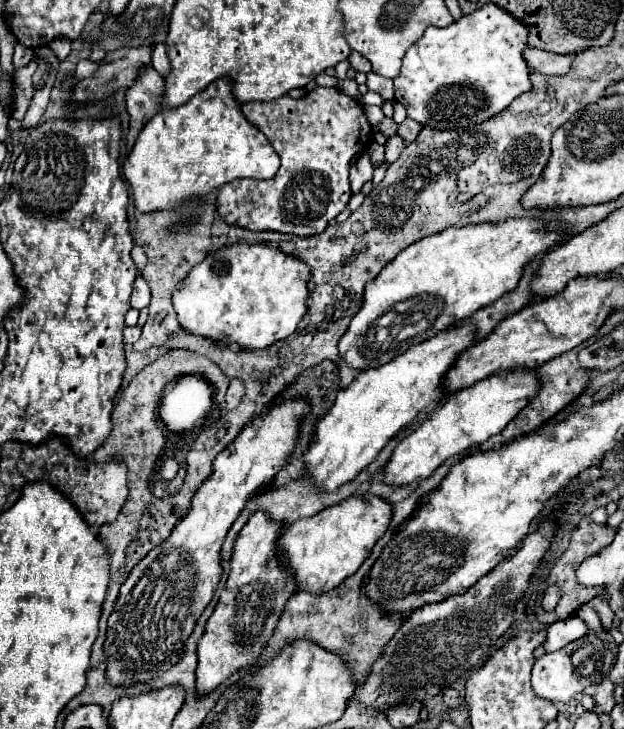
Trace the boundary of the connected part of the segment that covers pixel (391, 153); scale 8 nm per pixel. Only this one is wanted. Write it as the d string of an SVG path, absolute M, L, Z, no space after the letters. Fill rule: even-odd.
M391 136L385 144L385 162L391 162L391 160L397 160L401 150L405 148L405 142L399 138L399 136Z

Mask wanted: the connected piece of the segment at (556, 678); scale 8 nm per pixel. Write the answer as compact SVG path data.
M587 634L585 638L567 644L565 648L545 654L539 660L535 660L533 664L533 672L531 672L531 688L537 696L547 698L555 704L567 704L573 700L575 694L583 692L585 686L599 682L601 678L601 666L603 666L603 650L605 644L599 636L595 634Z

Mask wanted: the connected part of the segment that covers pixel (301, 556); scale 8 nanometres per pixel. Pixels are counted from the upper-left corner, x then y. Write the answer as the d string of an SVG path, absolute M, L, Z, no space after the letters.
M363 494L349 496L315 516L301 518L285 526L277 544L287 560L289 572L295 576L297 588L309 590L311 594L323 594L323 590L333 590L333 586L339 586L345 578L355 574L369 558L375 542L387 532L391 512L393 506L387 500Z

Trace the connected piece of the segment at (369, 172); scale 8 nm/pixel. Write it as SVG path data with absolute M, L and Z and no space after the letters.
M363 152L351 166L351 192L357 194L365 182L369 182L373 178L373 164L369 160L369 154Z

